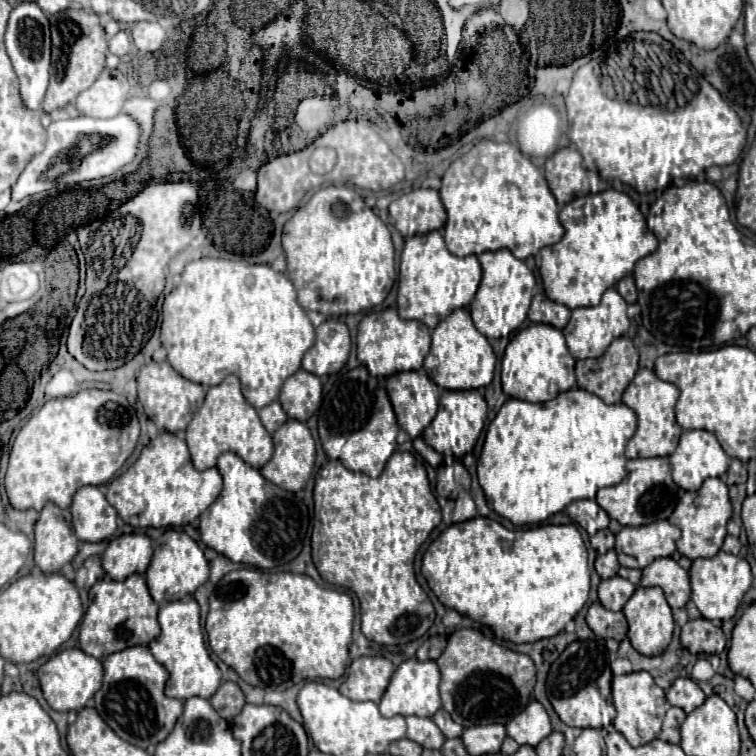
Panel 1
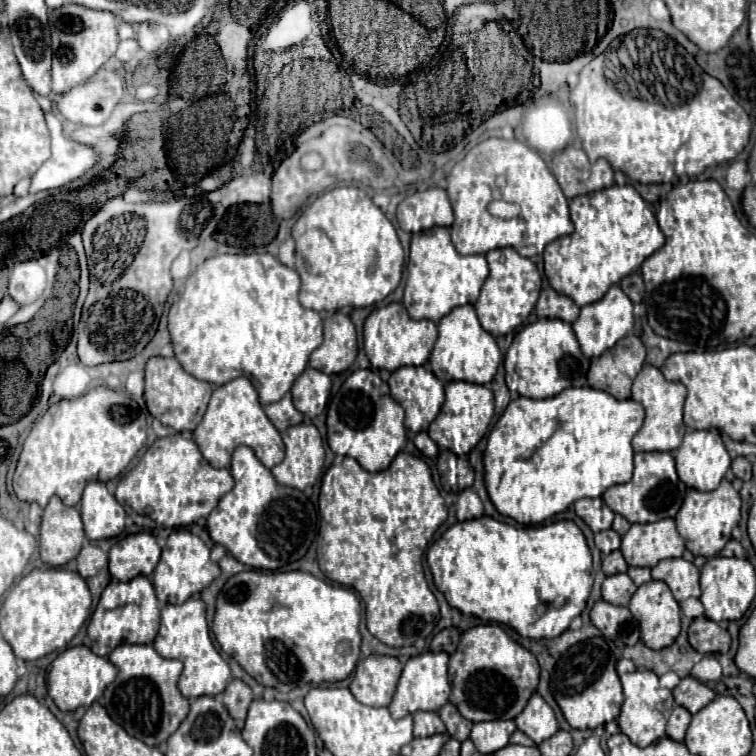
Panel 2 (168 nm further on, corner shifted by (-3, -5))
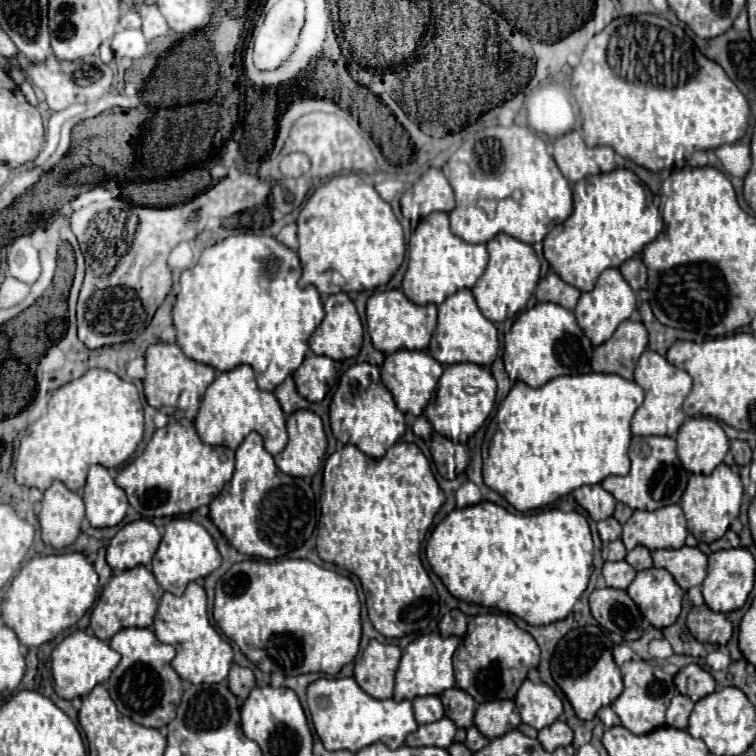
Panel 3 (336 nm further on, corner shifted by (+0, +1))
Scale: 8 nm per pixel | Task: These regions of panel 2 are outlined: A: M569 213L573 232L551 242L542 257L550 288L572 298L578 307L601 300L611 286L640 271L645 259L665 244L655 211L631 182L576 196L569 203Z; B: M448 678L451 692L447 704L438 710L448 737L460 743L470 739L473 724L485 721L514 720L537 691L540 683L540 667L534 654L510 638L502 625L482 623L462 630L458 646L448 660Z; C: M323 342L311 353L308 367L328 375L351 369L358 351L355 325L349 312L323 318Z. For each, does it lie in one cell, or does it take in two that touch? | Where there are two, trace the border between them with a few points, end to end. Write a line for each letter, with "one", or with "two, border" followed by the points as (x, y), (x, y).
A: one
B: two, border (447, 701), (450, 701), (466, 720), (473, 723)
C: one

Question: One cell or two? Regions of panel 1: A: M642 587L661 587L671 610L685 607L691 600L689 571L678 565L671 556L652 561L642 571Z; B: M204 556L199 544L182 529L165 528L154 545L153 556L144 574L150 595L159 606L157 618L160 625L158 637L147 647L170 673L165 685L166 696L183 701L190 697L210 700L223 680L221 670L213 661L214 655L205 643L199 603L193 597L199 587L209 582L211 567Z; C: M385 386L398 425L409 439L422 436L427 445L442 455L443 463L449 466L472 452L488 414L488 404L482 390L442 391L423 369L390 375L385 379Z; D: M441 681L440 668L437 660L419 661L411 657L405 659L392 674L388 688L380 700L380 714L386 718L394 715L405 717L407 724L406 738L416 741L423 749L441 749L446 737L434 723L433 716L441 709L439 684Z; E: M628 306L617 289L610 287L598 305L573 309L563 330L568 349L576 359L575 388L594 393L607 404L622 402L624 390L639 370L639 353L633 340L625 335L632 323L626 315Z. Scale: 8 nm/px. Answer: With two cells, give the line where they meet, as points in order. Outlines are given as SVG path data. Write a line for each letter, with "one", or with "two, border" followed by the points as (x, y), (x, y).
A: one
B: two, border (192, 596), (187, 595), (159, 606)
C: two, border (442, 391), (438, 397), (436, 413), (423, 429), (422, 435)
D: two, border (405, 718), (412, 714), (430, 716), (432, 718)
E: two, border (625, 335), (616, 336), (599, 356), (576, 360)

